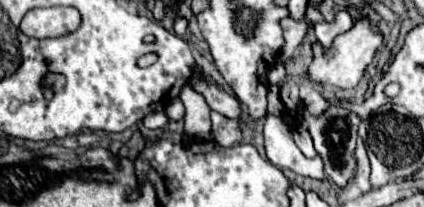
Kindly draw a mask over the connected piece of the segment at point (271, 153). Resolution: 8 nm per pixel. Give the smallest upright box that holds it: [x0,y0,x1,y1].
[264,114,326,180]

